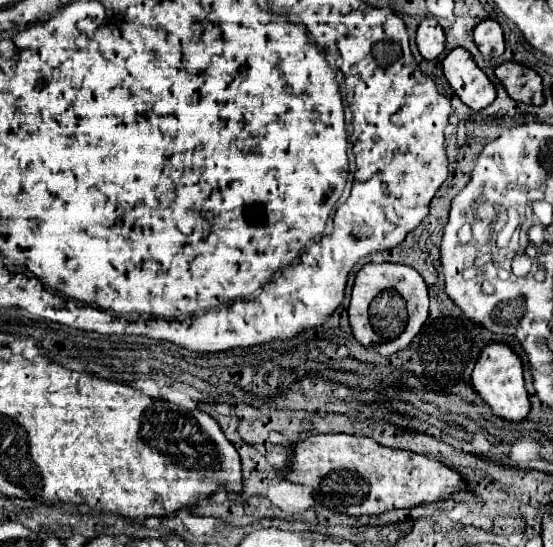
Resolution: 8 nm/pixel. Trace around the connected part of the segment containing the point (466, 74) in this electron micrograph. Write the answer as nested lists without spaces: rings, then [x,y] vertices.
[[[453,49],[443,59],[443,73],[455,95],[471,109],[481,111],[495,101],[495,87],[487,75],[475,65],[469,51]]]

